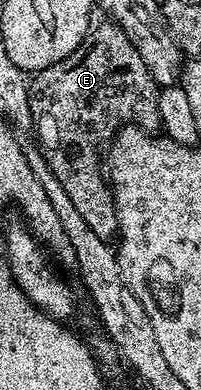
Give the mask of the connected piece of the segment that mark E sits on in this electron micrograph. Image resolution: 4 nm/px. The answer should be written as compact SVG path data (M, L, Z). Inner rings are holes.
M95 23L82 39L81 46L72 50L68 58L60 58L60 62L52 62L52 66L29 77L28 106L32 110L33 135L38 135L37 147L52 174L56 174L56 182L64 186L72 206L76 206L76 210L84 217L85 224L102 240L110 242L117 237L118 219L114 191L104 171L104 149L118 133L118 129L125 125L135 123L145 132L154 134L161 129L162 123L158 105L160 86L152 74L148 74L148 66L144 66L128 34L124 34L118 24L105 23Z

